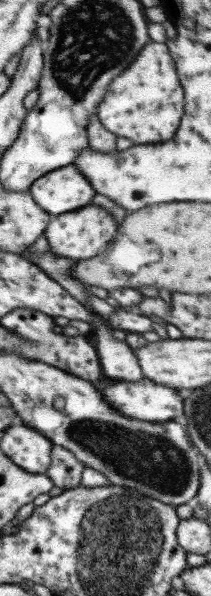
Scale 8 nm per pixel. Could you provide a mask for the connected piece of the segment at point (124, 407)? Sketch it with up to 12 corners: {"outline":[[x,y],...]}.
{"outline":[[150,380],[100,388],[126,418],[182,418],[178,389]]}

